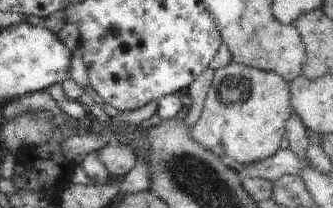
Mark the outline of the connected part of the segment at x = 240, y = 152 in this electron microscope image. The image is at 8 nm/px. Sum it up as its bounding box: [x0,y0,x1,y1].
[191,63,294,164]

